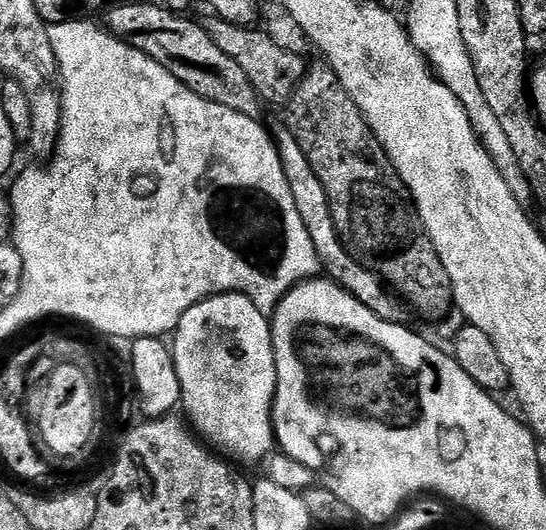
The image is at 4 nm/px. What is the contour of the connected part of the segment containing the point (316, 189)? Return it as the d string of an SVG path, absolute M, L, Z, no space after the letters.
M280 128L280 131L275 132L274 140L274 145L279 152L279 159L282 160L283 172L290 185L290 192L293 193L294 204L297 205L302 224L305 225L306 232L310 235L315 254L319 258L321 271L337 286L342 287L360 303L365 304L366 308L370 308L380 319L407 325L410 322L410 316L412 317L411 309L405 303L394 299L377 275L354 260L341 243L337 230L334 228L333 217L330 215L326 190L323 188L322 182L318 180L318 176L315 175L302 148L299 147L298 140L287 128Z

